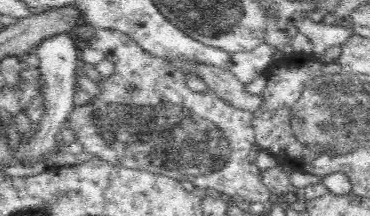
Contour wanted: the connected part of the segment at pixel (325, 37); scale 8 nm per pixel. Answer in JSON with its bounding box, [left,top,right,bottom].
[295,17,354,58]

